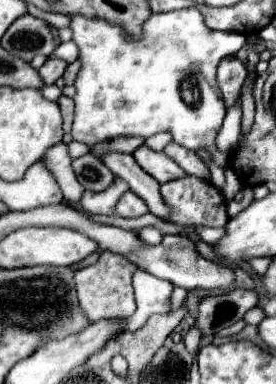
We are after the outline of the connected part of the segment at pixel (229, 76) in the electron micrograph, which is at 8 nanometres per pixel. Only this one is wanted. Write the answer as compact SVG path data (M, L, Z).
M226 56L218 64L218 84L226 108L232 108L240 102L240 88L246 80L246 66L238 56Z

